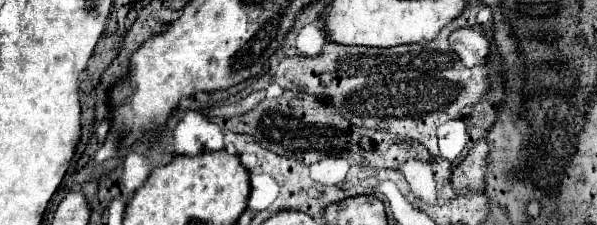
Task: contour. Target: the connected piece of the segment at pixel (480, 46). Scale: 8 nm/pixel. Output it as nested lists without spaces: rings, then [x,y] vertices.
[[[470,26],[470,28],[458,28],[450,34],[450,44],[454,52],[460,56],[462,64],[466,68],[472,68],[476,64],[482,64],[488,56],[488,46],[490,40],[484,34],[482,26]]]

